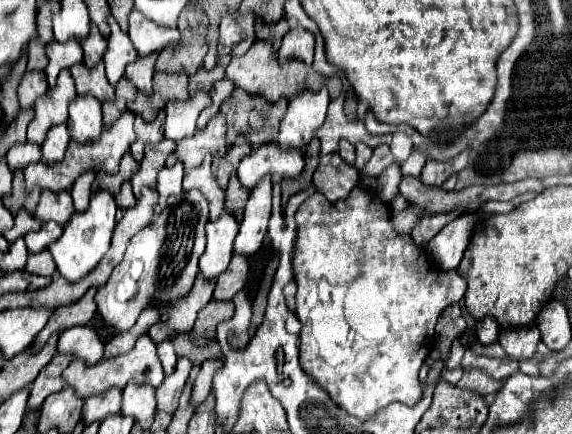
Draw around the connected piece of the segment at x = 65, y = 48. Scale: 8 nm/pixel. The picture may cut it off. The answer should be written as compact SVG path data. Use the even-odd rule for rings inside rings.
M69 39L65 43L59 43L59 41L51 41L47 47L47 67L45 67L45 75L47 75L47 81L49 81L49 87L55 87L55 81L57 81L57 75L61 69L69 69L71 65L77 65L77 63L83 63L83 51L81 51L81 45L77 43L77 39Z

